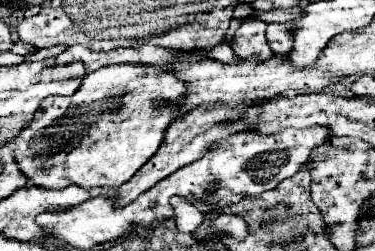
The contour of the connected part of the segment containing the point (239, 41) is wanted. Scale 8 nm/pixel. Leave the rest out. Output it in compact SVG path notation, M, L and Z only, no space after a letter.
M250 17L244 20L235 32L235 38L231 44L233 52L241 60L251 60L251 58L269 60L269 56L273 56L275 52L267 42L266 28L267 23L258 18Z

